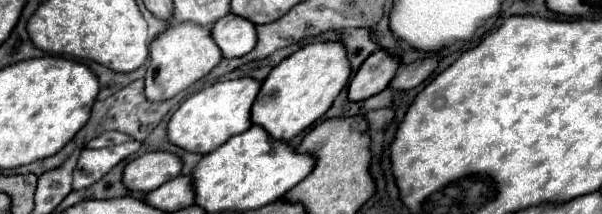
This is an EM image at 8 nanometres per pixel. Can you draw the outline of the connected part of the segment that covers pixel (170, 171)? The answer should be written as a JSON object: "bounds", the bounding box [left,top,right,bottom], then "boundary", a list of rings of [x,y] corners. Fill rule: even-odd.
{"bounds":[124,151,182,191],"boundary":[[[152,151],[130,161],[124,169],[124,185],[132,191],[154,191],[162,183],[178,177],[182,171],[182,159],[176,153]]]}

